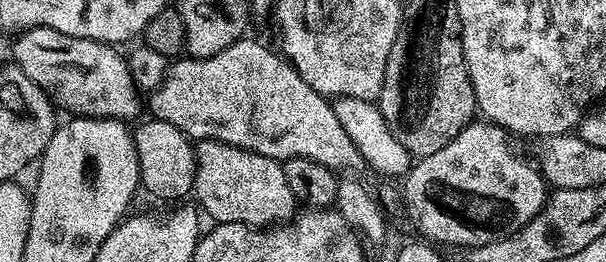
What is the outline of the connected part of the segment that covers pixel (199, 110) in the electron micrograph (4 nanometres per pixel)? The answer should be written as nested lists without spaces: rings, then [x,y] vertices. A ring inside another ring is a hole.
[[[245,36],[214,56],[177,57],[169,65],[159,88],[147,95],[147,113],[158,120],[166,120],[166,124],[174,124],[174,128],[193,140],[230,144],[258,156],[275,158],[281,164],[287,158],[309,158],[333,172],[356,172],[354,170],[362,166],[360,153],[350,136],[346,136],[342,124],[338,124],[332,102],[306,84],[287,58],[277,51],[276,54],[270,47]]]

